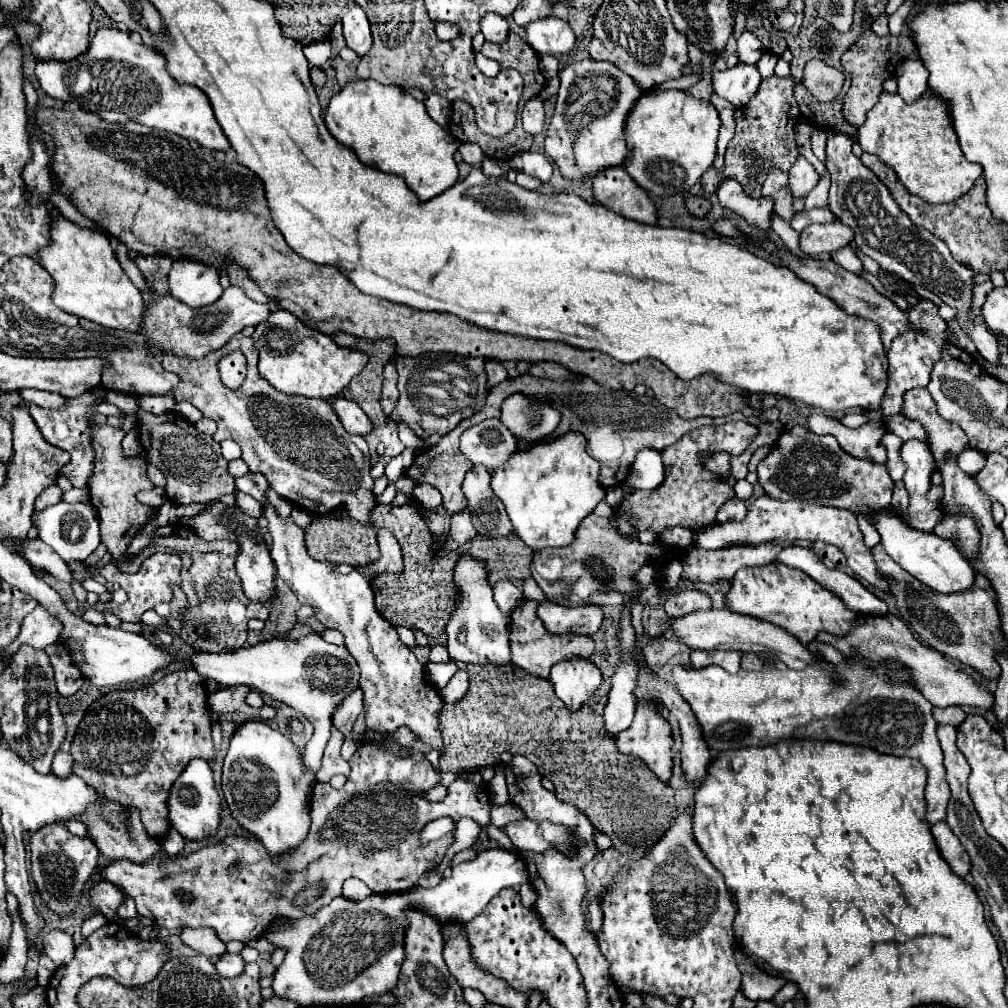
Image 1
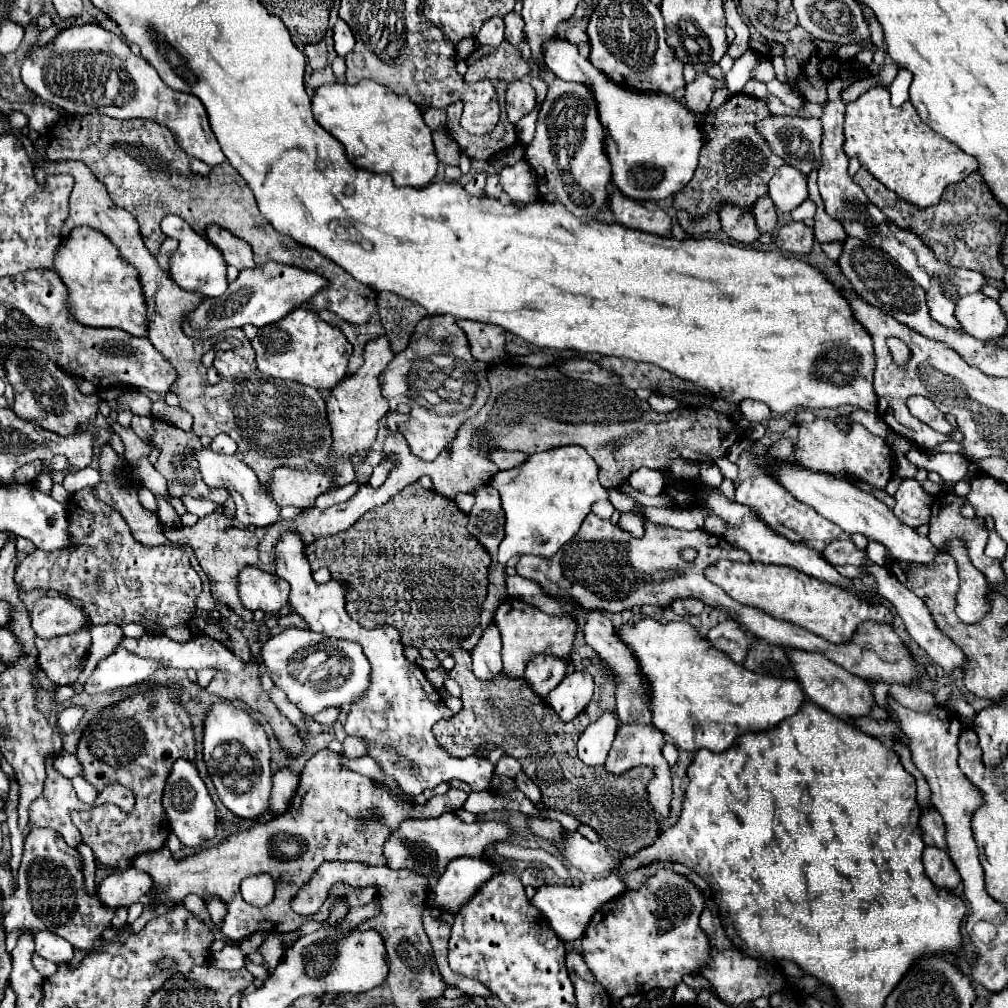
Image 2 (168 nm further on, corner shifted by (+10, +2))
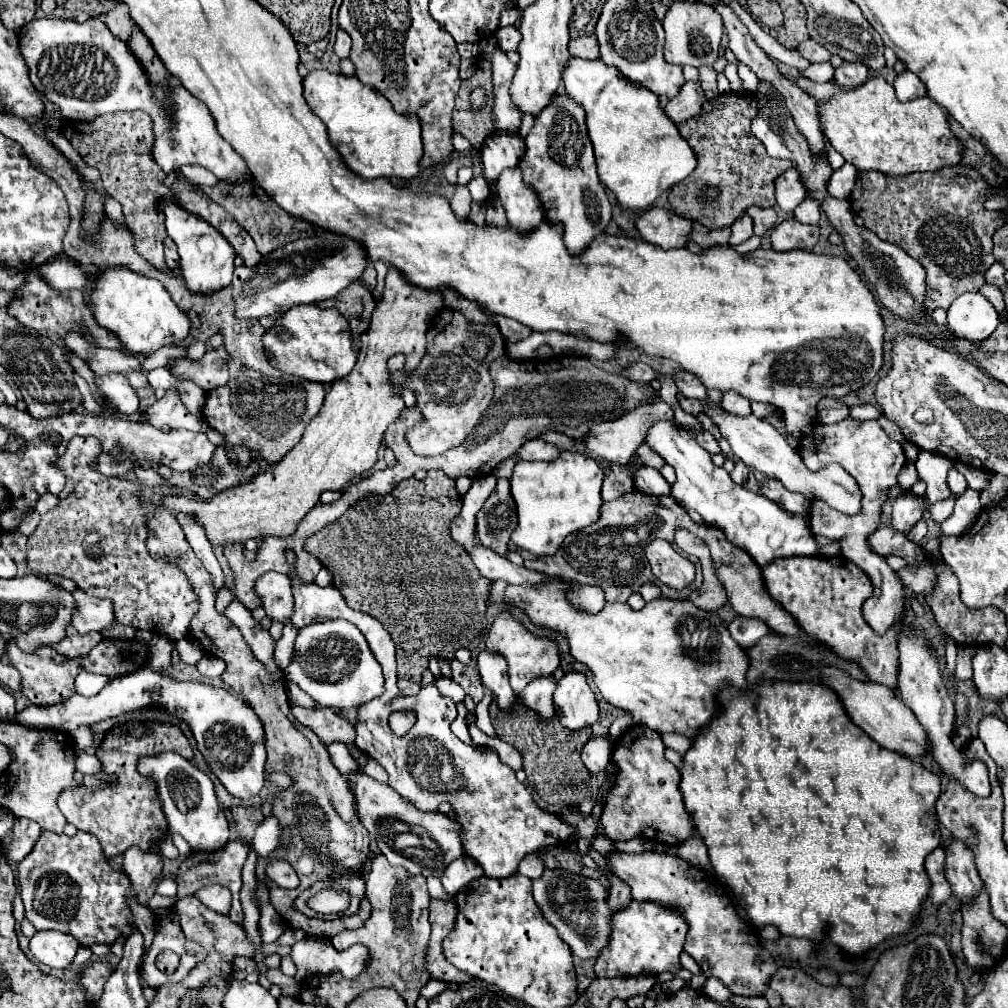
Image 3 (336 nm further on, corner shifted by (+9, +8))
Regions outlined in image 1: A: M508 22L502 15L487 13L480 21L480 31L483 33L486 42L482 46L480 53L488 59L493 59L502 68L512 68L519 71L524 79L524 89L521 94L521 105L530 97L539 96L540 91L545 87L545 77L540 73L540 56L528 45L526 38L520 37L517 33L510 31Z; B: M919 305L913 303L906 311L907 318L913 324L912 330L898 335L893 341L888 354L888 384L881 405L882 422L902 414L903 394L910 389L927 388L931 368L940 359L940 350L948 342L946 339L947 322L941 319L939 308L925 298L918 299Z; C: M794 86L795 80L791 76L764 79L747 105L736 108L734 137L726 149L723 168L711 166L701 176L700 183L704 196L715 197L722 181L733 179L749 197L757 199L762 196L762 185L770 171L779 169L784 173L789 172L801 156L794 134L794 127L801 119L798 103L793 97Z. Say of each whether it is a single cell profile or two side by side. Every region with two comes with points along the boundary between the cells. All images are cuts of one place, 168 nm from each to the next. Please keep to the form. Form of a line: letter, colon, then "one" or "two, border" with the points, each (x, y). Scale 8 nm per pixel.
A: two, border (510, 31), (507, 34), (506, 40), (502, 43), (486, 42)
B: one
C: one

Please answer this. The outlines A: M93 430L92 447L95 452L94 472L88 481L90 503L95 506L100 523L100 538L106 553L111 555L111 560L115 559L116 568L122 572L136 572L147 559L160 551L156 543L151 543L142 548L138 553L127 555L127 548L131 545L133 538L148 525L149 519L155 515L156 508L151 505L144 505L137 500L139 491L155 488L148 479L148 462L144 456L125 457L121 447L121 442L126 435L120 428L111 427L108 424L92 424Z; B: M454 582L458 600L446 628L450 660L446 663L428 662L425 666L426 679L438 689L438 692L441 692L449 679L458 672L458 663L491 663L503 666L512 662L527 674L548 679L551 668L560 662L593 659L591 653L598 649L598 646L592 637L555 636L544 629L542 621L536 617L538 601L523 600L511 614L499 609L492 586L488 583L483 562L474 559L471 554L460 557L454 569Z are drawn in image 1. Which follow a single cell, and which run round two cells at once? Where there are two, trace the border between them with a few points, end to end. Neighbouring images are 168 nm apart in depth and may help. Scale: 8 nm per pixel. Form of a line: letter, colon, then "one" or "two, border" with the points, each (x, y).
A: one
B: two, border (510, 614), (509, 651), (512, 661)

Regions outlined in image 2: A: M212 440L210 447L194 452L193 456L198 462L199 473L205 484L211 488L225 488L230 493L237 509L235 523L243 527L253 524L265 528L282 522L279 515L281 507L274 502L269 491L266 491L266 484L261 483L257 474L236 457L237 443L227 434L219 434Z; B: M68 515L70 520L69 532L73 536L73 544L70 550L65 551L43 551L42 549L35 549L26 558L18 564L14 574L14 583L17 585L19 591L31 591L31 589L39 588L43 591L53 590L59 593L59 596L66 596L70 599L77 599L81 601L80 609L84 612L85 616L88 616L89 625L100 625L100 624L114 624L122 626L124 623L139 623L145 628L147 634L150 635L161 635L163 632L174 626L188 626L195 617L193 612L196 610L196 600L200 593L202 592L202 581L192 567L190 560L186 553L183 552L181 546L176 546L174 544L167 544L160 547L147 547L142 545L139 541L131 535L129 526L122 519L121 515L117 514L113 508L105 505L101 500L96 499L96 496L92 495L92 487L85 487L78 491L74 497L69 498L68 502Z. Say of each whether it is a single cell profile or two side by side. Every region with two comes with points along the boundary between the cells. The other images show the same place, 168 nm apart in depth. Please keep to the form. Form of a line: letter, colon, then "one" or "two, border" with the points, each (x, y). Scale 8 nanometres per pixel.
A: two, border (209, 448), (215, 452), (235, 454)
B: one

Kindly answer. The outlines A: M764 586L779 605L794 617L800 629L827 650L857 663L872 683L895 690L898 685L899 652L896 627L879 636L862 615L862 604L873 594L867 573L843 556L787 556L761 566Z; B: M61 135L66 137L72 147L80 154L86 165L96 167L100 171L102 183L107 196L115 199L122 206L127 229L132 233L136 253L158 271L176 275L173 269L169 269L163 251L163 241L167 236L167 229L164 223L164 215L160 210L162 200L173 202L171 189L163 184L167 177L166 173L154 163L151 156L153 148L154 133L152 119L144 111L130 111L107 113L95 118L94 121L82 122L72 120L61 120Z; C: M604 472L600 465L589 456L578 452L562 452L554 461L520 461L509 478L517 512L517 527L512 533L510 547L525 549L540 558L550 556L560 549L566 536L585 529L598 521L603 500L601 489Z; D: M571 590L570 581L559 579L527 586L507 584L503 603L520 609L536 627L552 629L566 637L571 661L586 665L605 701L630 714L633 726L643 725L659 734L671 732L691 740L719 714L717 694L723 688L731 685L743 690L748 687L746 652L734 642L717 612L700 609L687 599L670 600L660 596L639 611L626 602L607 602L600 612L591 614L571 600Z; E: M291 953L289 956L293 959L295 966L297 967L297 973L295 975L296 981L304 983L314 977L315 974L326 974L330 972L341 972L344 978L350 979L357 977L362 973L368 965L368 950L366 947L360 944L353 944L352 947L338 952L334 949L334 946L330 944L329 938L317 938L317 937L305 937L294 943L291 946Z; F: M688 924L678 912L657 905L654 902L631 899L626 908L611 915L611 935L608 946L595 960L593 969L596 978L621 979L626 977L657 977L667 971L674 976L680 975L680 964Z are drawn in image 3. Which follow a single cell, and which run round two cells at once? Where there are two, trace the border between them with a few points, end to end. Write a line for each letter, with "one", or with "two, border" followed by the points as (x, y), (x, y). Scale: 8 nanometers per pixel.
A: one
B: one
C: one
D: one
E: one
F: one

